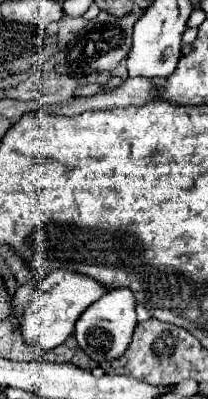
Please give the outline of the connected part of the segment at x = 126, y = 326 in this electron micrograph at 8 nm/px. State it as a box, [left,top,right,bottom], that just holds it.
[75,289,137,363]

